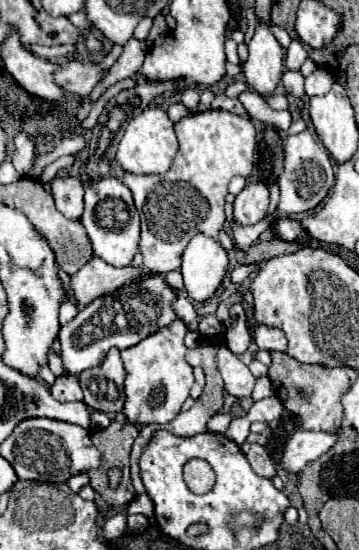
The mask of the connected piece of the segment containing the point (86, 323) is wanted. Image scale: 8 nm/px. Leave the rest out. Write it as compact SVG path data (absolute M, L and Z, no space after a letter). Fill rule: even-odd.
M157 275L157 277L145 277L145 281L121 287L117 289L117 293L99 297L97 301L83 307L73 321L61 327L61 333L59 333L61 359L63 359L65 371L73 377L79 377L81 371L103 363L111 347L133 347L141 339L145 339L149 333L155 333L159 327L169 325L169 321L175 321L177 315L171 311L171 301L175 299L175 295L177 293L167 285L167 281L161 275ZM135 297L141 297L147 309L151 307L149 311L153 313L149 313L149 317L135 315L135 309L131 309L129 305ZM151 299L155 299L155 303L151 303ZM117 303L121 303L121 309L117 309Z

